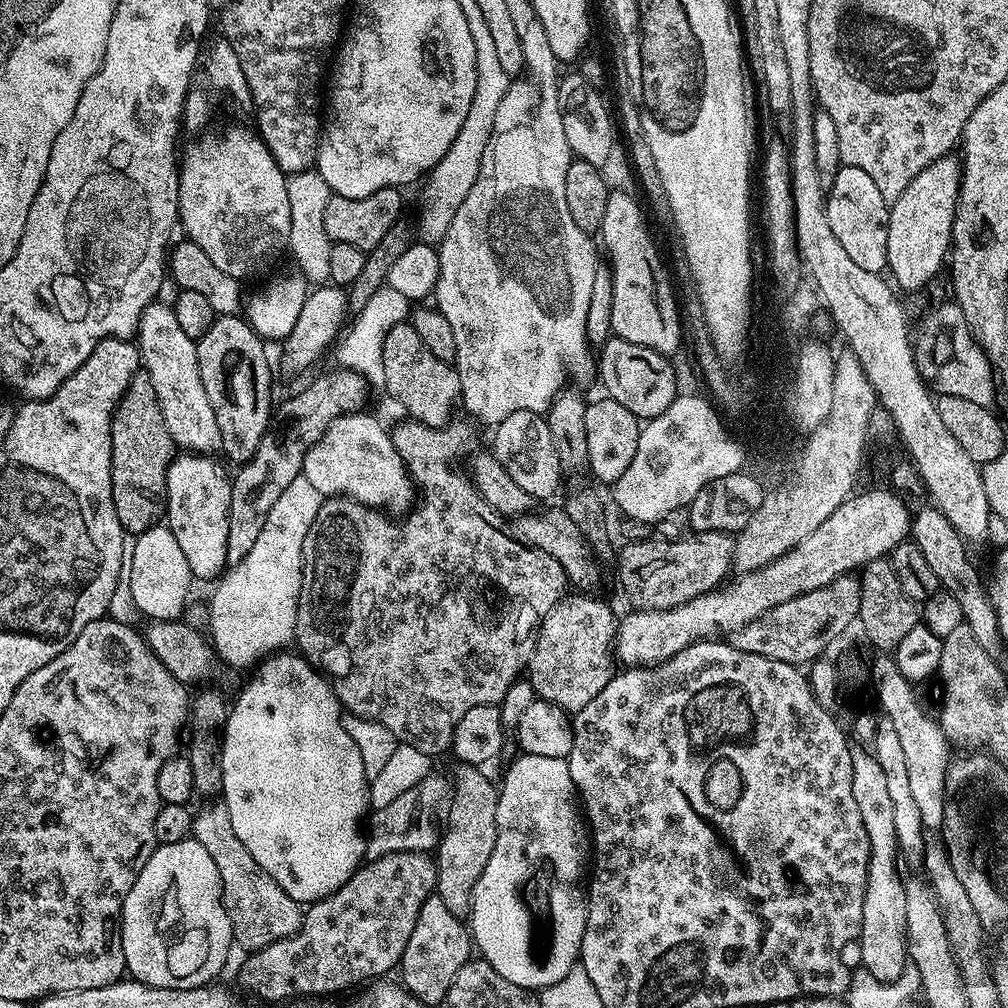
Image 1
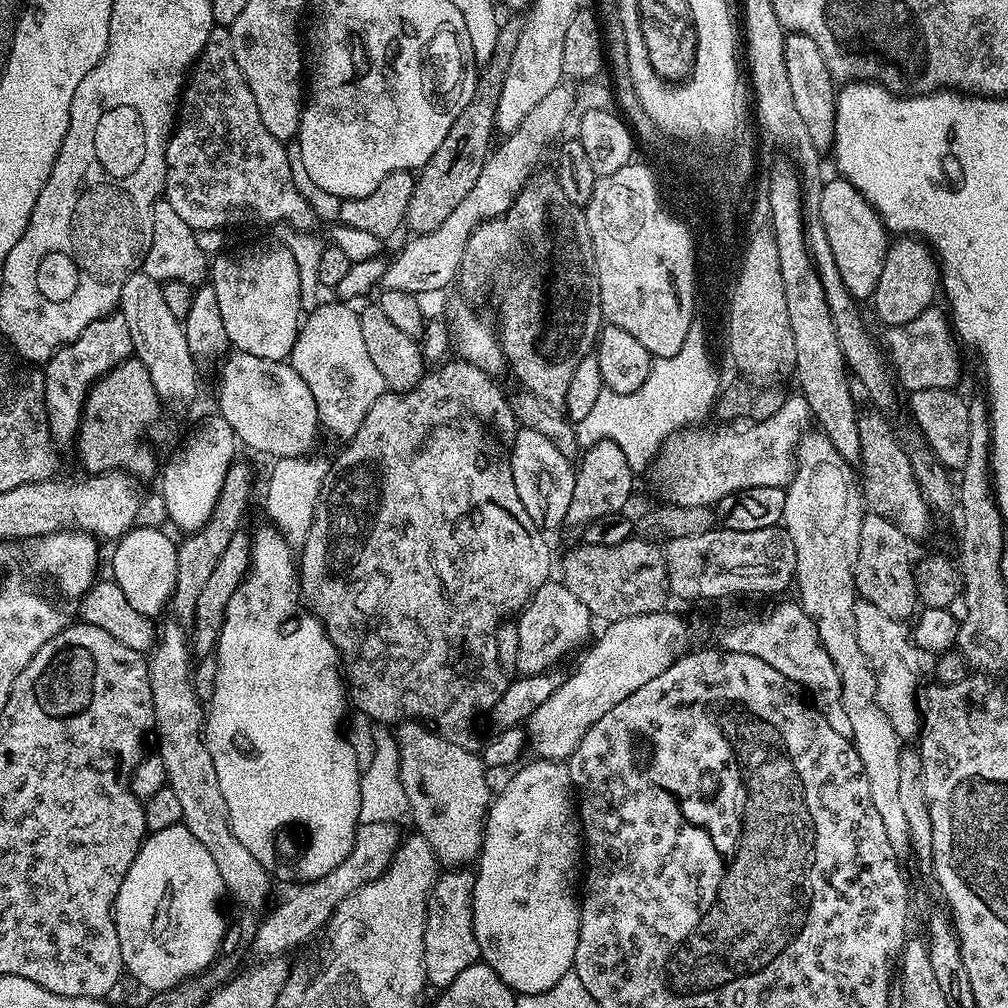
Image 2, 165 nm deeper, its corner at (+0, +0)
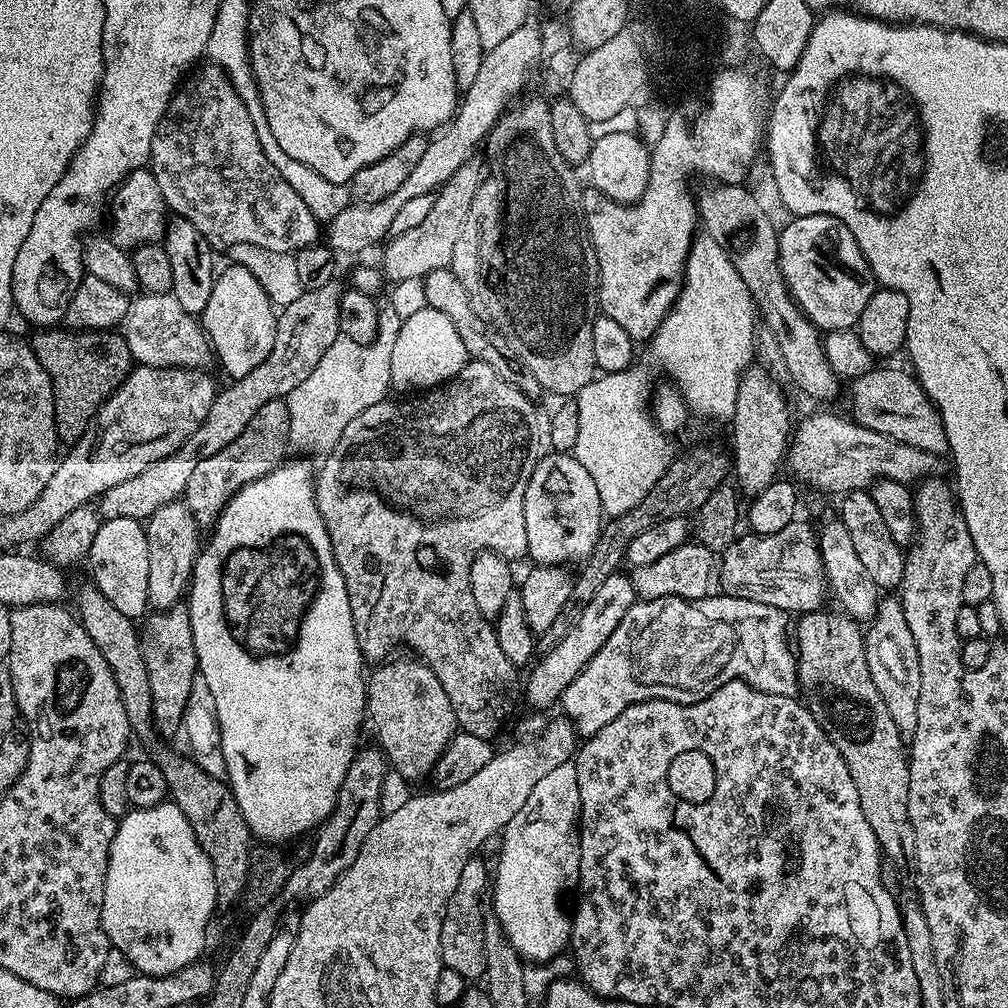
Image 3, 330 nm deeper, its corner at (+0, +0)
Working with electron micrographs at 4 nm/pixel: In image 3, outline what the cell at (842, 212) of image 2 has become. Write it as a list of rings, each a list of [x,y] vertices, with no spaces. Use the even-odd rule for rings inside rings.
[[[798,216],[789,219],[787,223],[779,229],[780,237],[780,268],[784,271],[784,278],[788,282],[788,287],[792,293],[792,297],[796,299],[797,306],[803,310],[808,321],[816,328],[820,329],[821,333],[827,334],[830,332],[846,332],[855,329],[862,318],[862,310],[866,310],[866,302],[870,302],[874,291],[874,277],[872,268],[868,264],[868,260],[862,254],[862,250],[858,246],[858,242],[854,238],[854,234],[850,234],[850,230],[838,218],[833,216]]]

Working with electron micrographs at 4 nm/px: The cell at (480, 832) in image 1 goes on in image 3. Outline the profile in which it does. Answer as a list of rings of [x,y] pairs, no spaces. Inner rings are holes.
[[[400,660],[397,664],[392,664],[393,662],[380,662],[375,665],[376,668],[366,680],[366,712],[370,717],[370,724],[372,720],[372,728],[376,731],[376,740],[380,743],[379,751],[383,753],[386,757],[388,755],[388,760],[390,763],[391,771],[402,774],[402,778],[409,782],[415,782],[415,780],[420,780],[423,778],[431,777],[432,767],[438,762],[438,758],[446,750],[446,746],[450,746],[452,739],[458,735],[458,725],[456,722],[456,715],[454,714],[454,706],[450,706],[450,698],[446,698],[446,692],[442,690],[442,684],[438,682],[438,678],[434,673],[428,671],[427,667],[423,663],[415,662],[416,664],[411,664],[408,660]]]

